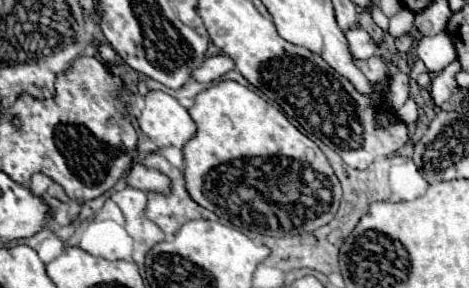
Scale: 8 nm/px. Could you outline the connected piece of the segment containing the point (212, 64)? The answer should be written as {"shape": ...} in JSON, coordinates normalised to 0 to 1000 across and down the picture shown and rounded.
{"shape":[[[456,191],[443,198],[418,247],[414,247],[414,274],[426,288],[452,288],[465,281],[478,253],[499,240],[499,212],[486,191]]]}

